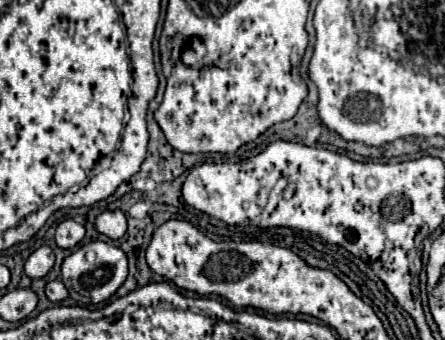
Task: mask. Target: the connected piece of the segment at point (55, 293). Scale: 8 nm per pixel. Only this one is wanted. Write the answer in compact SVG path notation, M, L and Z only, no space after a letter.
M54 280L46 284L46 296L52 302L62 302L64 298L68 298L68 288L64 286L62 280Z

